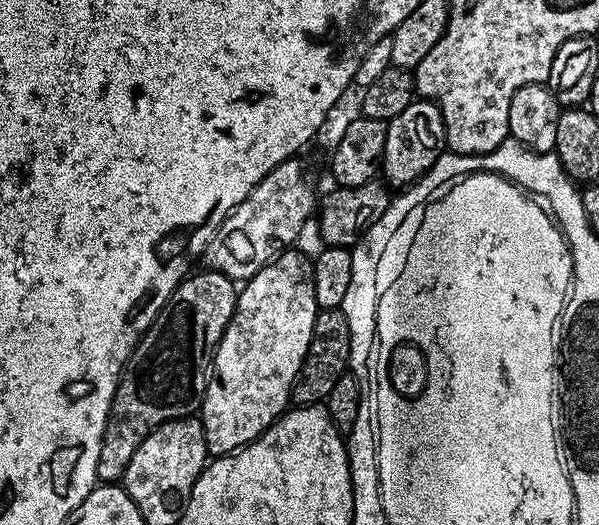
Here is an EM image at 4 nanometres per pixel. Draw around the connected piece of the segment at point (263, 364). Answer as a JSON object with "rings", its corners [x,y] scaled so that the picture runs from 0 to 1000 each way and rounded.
{"rings":[[[472,476],[466,480],[449,503],[441,505],[424,526],[419,526],[416,533],[402,543],[387,606],[374,629],[371,648],[364,655],[364,665],[357,669],[354,714],[344,726],[344,752],[337,758],[337,773],[334,779],[334,798],[337,802],[337,817],[341,819],[341,834],[344,836],[344,859],[352,870],[362,872],[374,869],[411,851],[417,840],[437,829],[472,785],[479,783],[481,771],[486,768],[484,745],[491,733],[492,720],[497,716],[501,697],[514,674],[514,659],[521,644],[521,621],[534,592],[528,568],[524,566],[524,514],[519,497],[516,493],[509,495],[501,482],[491,478]]]}

